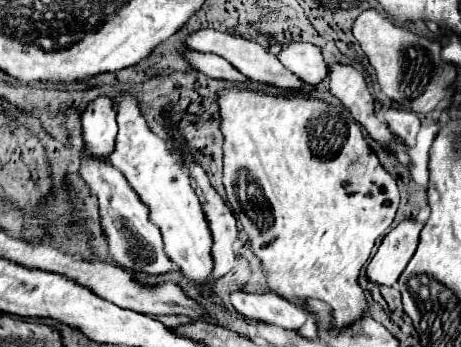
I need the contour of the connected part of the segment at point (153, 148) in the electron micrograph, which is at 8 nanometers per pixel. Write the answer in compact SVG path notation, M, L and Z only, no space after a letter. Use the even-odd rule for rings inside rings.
M119 91L113 103L117 111L119 133L115 137L111 163L127 177L131 189L147 205L151 223L161 229L167 257L171 257L179 271L191 281L205 281L207 277L211 277L213 271L211 231L207 227L201 201L193 189L187 171L183 169L183 165L179 165L179 159L171 153L167 143L149 129L137 105L137 99L129 91Z

